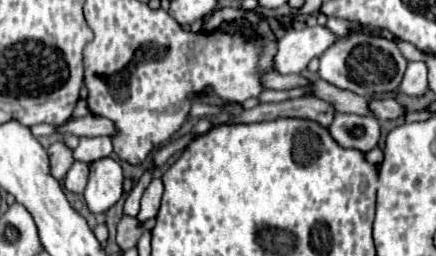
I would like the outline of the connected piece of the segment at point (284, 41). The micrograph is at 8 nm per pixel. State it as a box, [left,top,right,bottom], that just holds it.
[271,25,335,75]

